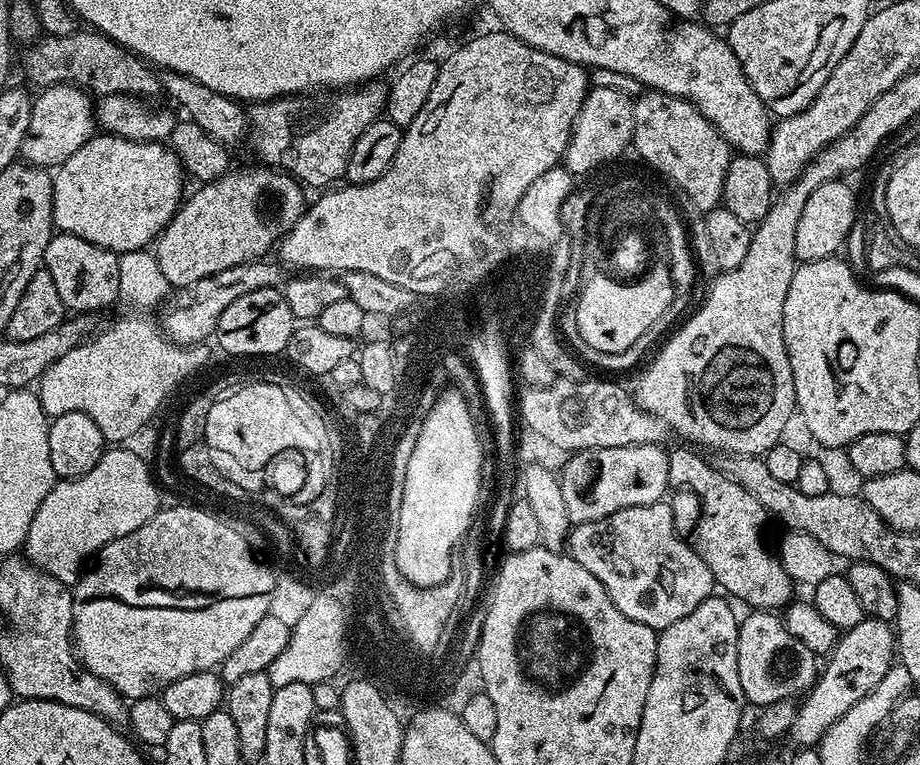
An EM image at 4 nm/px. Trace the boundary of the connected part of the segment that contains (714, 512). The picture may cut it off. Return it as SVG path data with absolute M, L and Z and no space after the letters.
M688 446L680 447L684 448L671 449L668 452L668 483L693 491L701 500L701 518L697 522L694 533L694 547L702 562L706 562L706 566L711 570L713 581L719 587L721 584L725 588L723 591L729 597L737 596L738 599L745 600L749 604L747 607L752 610L780 610L792 603L794 581L788 577L786 570L780 564L779 555L775 551L767 552L764 549L764 540L760 537L760 527L763 526L764 520L766 521L764 507L751 494L746 494L742 486L730 482L730 478L726 478L709 461L707 464L699 456L701 455L699 451Z

